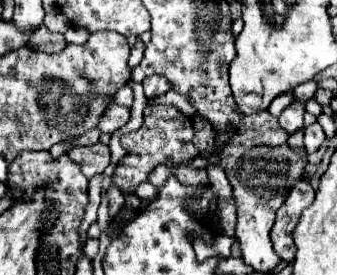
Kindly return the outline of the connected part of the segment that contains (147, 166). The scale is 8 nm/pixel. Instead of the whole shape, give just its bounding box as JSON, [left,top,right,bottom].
[113,105,201,195]

